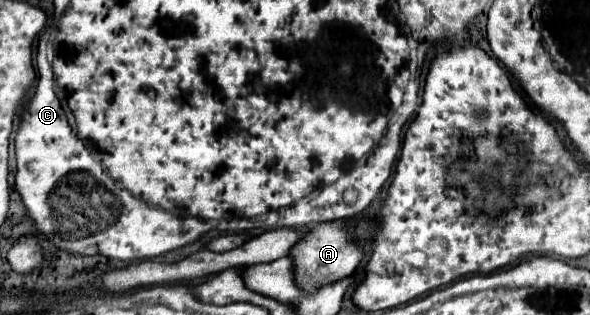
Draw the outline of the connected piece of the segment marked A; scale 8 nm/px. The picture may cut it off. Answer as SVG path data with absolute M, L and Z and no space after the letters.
M333 221L333 223L315 225L305 237L301 237L301 241L289 251L287 257L293 263L293 269L295 269L293 273L295 273L295 281L299 281L297 283L299 289L305 293L311 293L311 291L317 291L319 287L325 287L329 283L335 283L353 275L355 267L363 259L363 253L359 247L347 241L345 223Z

